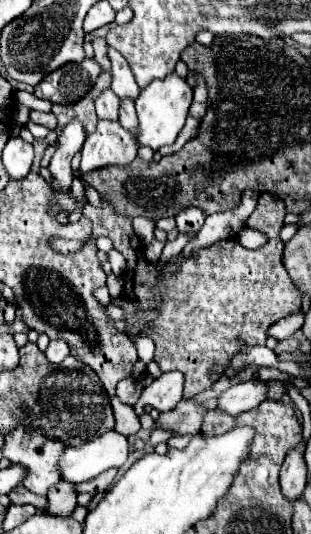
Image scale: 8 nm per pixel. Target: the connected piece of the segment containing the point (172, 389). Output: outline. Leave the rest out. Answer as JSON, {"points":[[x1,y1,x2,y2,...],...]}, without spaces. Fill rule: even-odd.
{"points":[[178,371,162,373,158,379,154,379,152,385,143,389,138,402,134,405,136,413,142,415,146,405,152,405,158,411,170,411,182,399,182,387,184,375,180,375]]}

